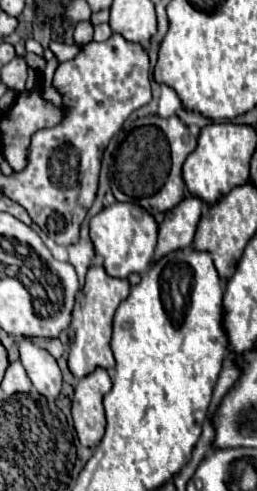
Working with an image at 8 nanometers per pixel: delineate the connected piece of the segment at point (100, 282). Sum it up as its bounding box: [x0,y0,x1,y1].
[68,265,130,377]

